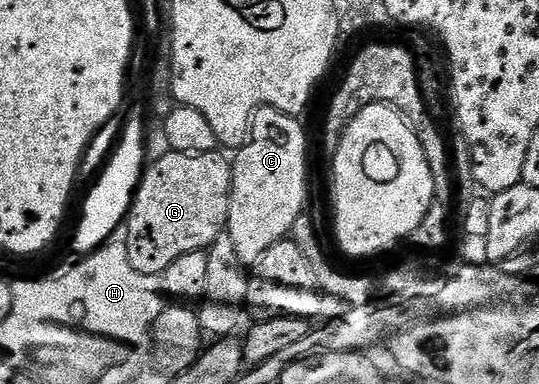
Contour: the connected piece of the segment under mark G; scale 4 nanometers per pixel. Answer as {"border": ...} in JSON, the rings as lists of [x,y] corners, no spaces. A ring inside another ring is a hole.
{"border":[[[221,151],[212,152],[175,152],[165,153],[154,165],[152,163],[143,171],[138,183],[137,192],[130,204],[129,215],[124,226],[128,230],[128,262],[132,262],[132,270],[140,270],[140,274],[161,276],[162,271],[176,258],[184,254],[201,252],[209,249],[217,236],[223,235],[228,218],[228,202],[230,201],[231,161],[221,156]]]}

